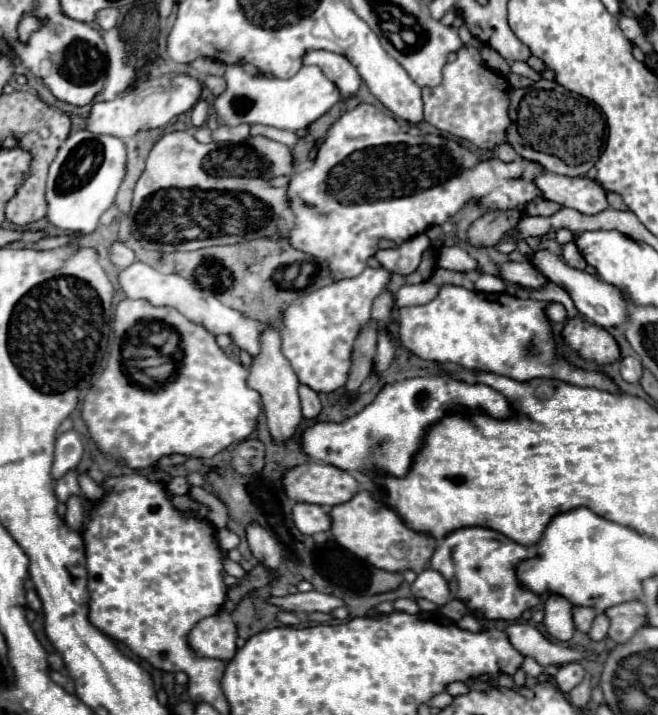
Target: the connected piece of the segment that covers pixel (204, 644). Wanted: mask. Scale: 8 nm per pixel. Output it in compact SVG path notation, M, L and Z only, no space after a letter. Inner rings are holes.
M225 610L201 620L189 634L189 644L199 656L219 660L231 660L235 656L235 640L237 630Z

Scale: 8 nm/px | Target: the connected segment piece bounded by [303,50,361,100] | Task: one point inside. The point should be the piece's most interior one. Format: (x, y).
(337, 68)

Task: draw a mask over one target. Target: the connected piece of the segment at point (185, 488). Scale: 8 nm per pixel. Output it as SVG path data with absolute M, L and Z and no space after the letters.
M179 476L179 478L173 478L169 484L167 484L167 490L171 494L187 494L189 492L189 484L187 484L187 478Z

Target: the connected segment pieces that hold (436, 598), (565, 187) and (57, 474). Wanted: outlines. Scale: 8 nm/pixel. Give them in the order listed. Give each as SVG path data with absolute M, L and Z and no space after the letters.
M423 570L417 580L413 582L413 596L415 598L425 598L433 604L437 604L439 608L443 608L449 600L449 586L445 582L445 578L441 578L441 574L437 574L437 570Z
M543 170L533 182L543 194L543 198L573 208L581 214L597 214L609 208L605 190L587 176L569 178L569 176L559 176Z
M75 430L63 432L55 442L55 460L53 460L53 478L61 478L69 470L77 470L83 456L83 442Z

